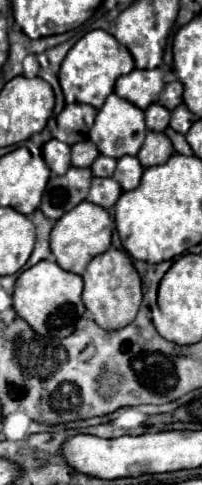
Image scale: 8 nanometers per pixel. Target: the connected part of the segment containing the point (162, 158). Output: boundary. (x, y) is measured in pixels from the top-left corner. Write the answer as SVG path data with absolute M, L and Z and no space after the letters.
M147 132L137 158L143 164L143 168L149 168L149 166L165 164L171 154L173 154L171 140L163 132Z

